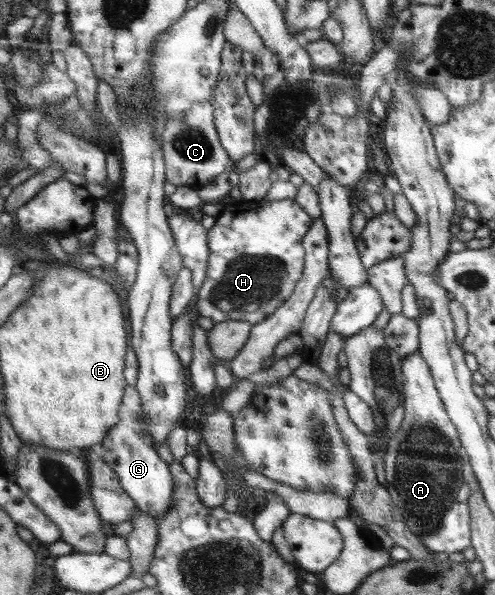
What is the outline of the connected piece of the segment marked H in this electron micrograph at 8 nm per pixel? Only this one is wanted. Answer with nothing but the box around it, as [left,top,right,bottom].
[196,199,313,325]

